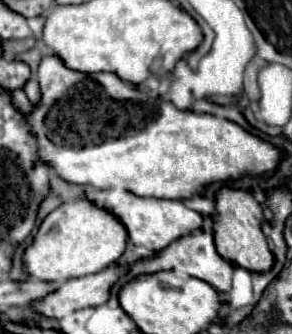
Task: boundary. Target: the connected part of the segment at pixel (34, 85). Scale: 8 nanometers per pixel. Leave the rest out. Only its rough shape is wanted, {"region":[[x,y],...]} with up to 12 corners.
{"region":[[36,79],[26,83],[28,95],[32,109],[40,103],[40,85]]}

